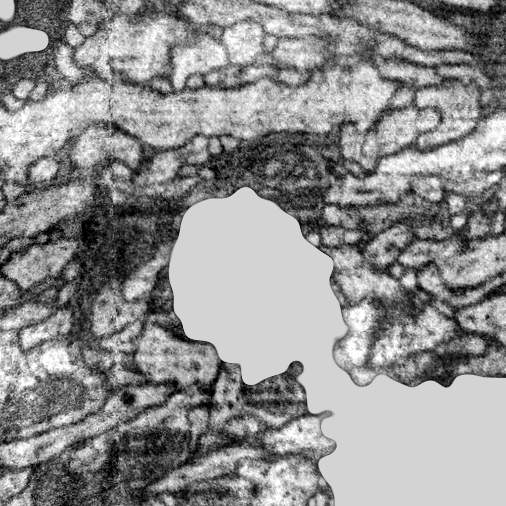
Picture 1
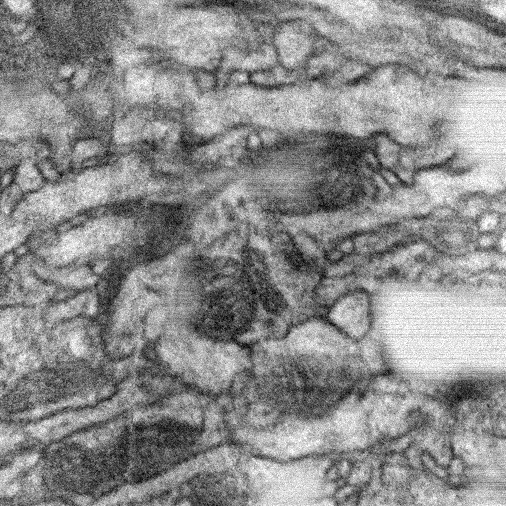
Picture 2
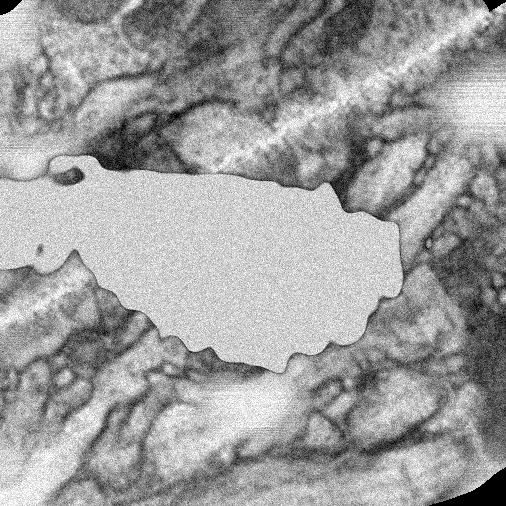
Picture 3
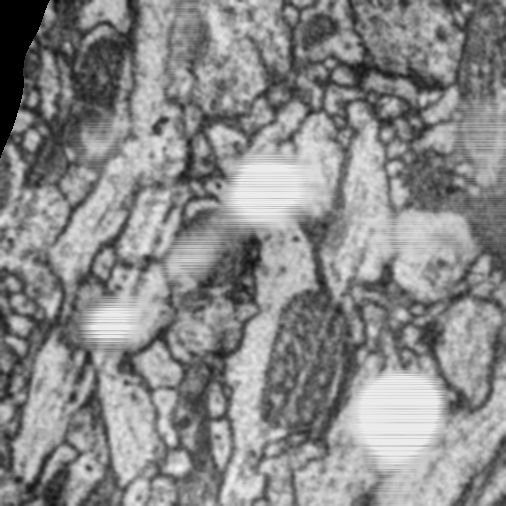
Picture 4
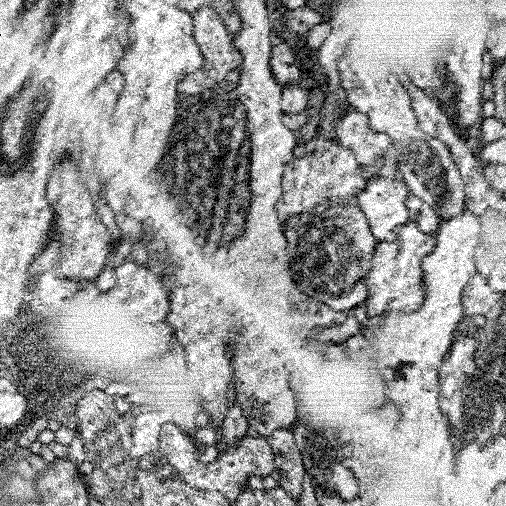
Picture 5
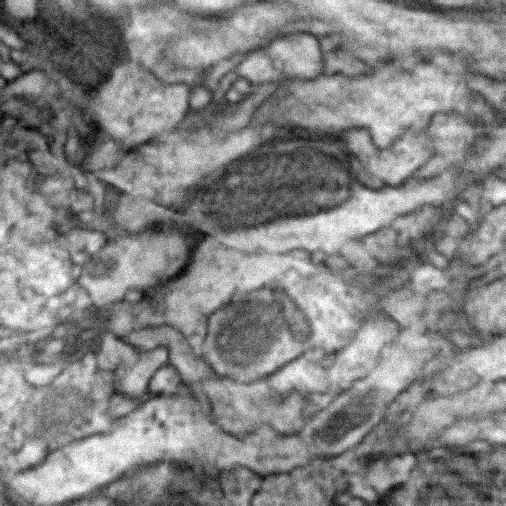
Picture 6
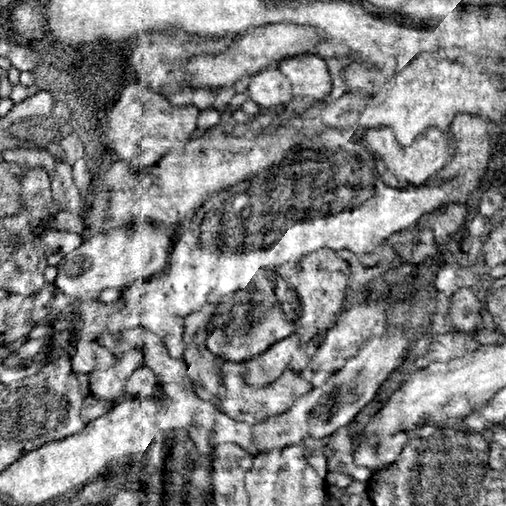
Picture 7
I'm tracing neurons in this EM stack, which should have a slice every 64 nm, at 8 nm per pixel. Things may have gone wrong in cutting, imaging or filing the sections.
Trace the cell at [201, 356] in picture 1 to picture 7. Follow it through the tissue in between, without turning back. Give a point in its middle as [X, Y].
[242, 401]

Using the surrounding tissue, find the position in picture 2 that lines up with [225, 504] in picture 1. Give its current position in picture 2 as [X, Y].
[232, 500]

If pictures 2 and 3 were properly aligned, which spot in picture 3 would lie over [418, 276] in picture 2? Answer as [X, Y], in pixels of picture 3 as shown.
[96, 296]

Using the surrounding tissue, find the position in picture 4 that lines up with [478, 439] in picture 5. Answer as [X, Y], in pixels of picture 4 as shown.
[104, 43]

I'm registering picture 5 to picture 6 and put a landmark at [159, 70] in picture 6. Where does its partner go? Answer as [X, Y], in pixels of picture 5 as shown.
[99, 286]

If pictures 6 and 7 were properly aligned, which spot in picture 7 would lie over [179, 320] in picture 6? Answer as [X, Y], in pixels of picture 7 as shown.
[155, 321]

